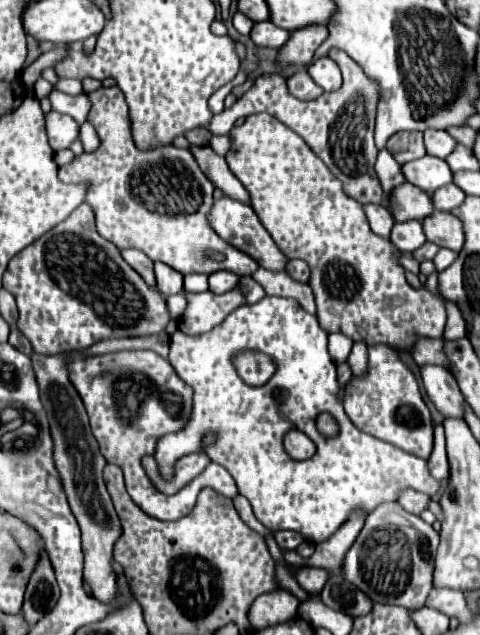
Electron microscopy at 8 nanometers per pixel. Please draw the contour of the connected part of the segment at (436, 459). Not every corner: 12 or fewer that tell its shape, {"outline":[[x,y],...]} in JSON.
{"outline":[[435,426],[427,466],[433,478],[449,478],[443,426]]}

